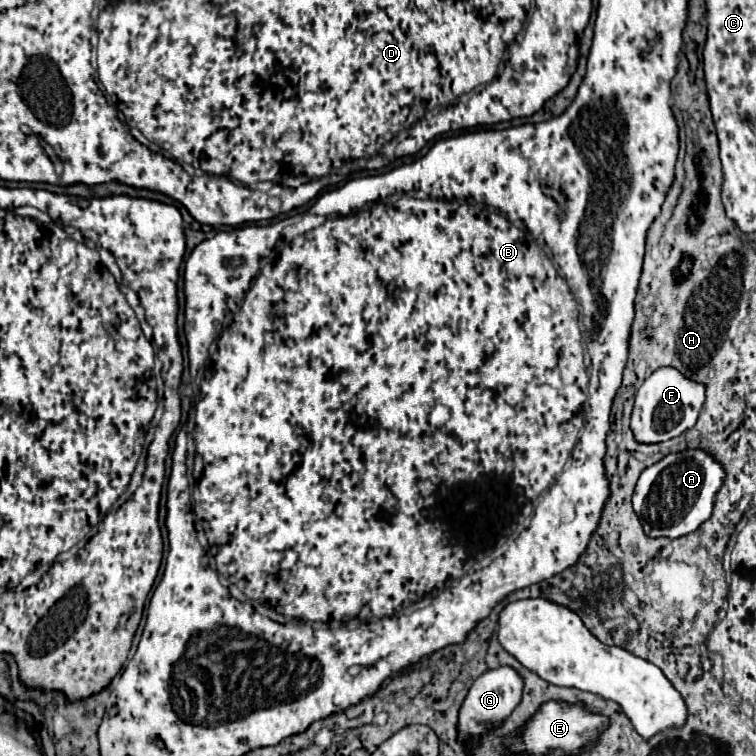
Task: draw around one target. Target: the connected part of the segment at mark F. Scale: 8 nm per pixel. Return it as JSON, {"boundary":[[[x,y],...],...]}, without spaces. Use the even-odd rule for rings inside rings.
{"boundary":[[[663,366],[655,370],[635,394],[635,406],[631,416],[631,430],[639,442],[655,444],[675,438],[695,426],[699,410],[705,402],[705,384],[683,376],[673,366]]]}

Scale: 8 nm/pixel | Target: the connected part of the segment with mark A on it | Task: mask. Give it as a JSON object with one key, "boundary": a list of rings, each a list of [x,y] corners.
{"boundary":[[[687,448],[683,452],[667,454],[657,464],[645,468],[633,494],[633,510],[639,516],[645,534],[651,538],[679,538],[695,532],[711,518],[725,476],[721,462],[703,448]]]}

